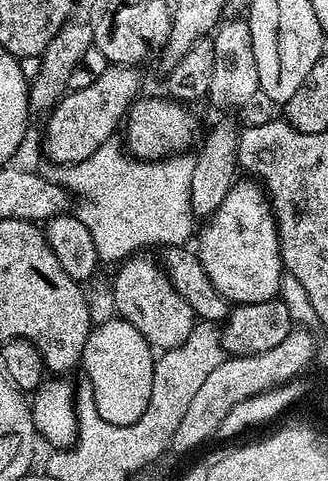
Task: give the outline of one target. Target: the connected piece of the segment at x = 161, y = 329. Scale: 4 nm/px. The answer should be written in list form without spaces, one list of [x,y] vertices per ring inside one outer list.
[[[135,253],[118,264],[119,272],[115,275],[115,307],[119,310],[116,311],[118,318],[133,325],[134,329],[137,329],[145,337],[145,341],[151,344],[152,348],[180,347],[189,337],[191,330],[195,328],[197,316],[193,313],[193,309],[189,309],[189,301],[185,301],[185,297],[181,297],[181,293],[177,293],[167,272],[156,260],[154,263],[147,255],[150,254]]]

